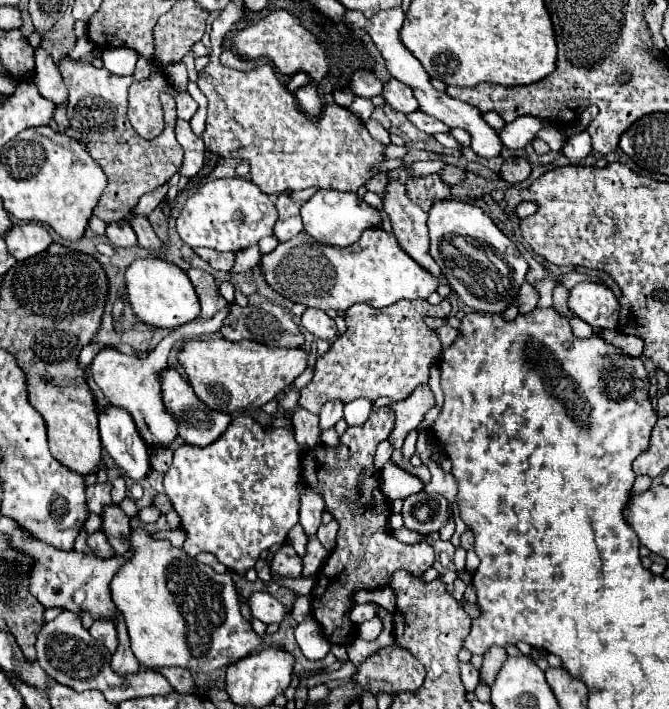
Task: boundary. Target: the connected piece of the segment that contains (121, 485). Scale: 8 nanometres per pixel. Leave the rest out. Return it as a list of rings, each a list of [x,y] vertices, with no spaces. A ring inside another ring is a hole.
[[[119,476],[113,480],[113,490],[111,490],[111,498],[115,504],[119,504],[123,498],[127,496],[127,486],[125,486],[125,478]]]

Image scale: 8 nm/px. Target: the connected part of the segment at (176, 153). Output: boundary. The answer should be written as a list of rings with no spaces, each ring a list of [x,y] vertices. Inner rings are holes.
[[[139,54],[133,74],[113,76],[107,68],[93,68],[91,62],[79,62],[65,56],[59,62],[59,72],[69,88],[67,114],[71,120],[71,128],[79,130],[89,138],[87,150],[107,176],[107,188],[99,196],[93,214],[105,222],[119,222],[135,208],[135,204],[145,192],[165,184],[181,168],[183,150],[175,140],[177,110],[175,110],[175,98],[171,94],[167,92],[161,94],[161,104],[165,110],[165,130],[157,138],[143,140],[127,120],[129,86],[137,80],[149,78],[153,72],[163,72],[163,66],[157,62],[149,62],[145,56]]]

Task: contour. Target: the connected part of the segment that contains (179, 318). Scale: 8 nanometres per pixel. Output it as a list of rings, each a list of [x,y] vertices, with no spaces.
[[[159,258],[135,260],[125,272],[125,282],[127,282],[127,298],[133,312],[147,326],[177,328],[195,320],[201,314],[199,298],[195,294],[195,288],[187,272],[167,260],[159,260]]]

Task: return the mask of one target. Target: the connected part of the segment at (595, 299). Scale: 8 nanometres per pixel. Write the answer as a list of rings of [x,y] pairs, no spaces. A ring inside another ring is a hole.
[[[581,282],[569,292],[569,310],[595,330],[615,330],[619,320],[619,302],[601,282]]]

